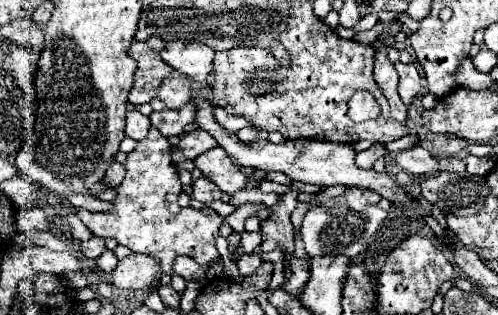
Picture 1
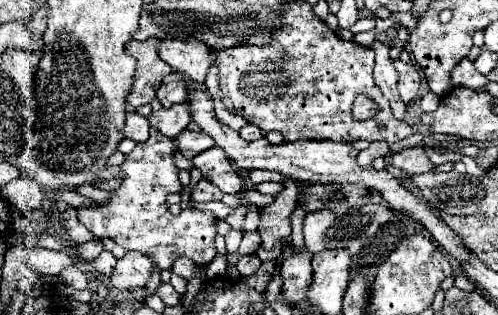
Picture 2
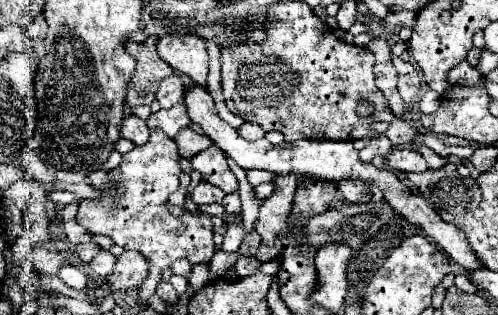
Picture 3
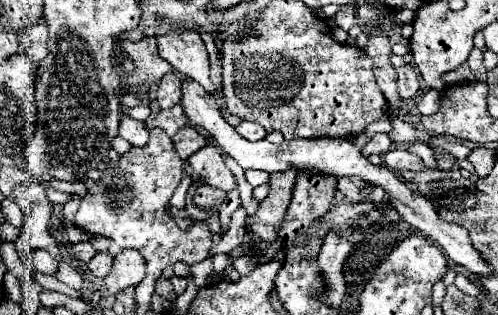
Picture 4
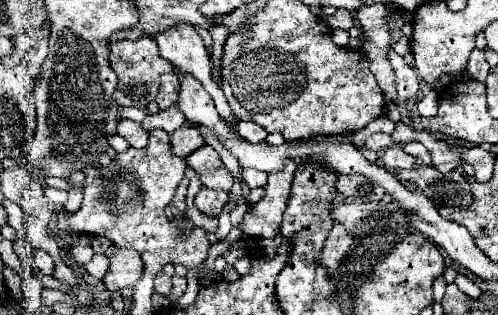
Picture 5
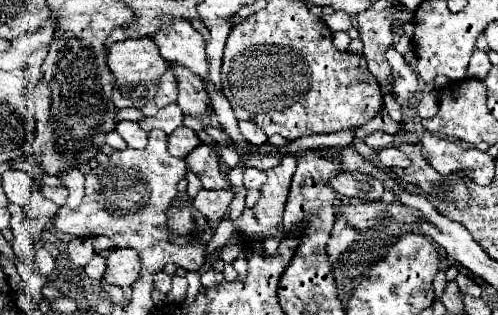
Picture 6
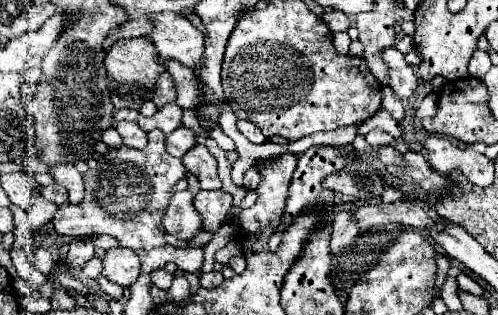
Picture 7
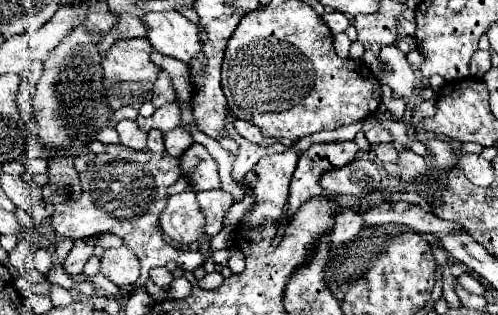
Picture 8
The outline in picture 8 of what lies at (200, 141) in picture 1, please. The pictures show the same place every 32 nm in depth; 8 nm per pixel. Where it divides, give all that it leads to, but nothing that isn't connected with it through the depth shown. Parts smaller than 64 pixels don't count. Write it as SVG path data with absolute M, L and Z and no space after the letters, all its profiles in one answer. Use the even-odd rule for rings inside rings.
M176 126L172 132L164 134L164 146L168 150L170 156L180 158L182 152L192 144L192 136L188 130L184 130L182 126Z

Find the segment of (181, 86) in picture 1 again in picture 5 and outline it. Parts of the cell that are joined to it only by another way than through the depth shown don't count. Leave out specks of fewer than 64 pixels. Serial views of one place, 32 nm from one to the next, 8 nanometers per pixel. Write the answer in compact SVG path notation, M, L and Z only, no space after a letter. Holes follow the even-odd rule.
M174 72L162 74L162 76L160 76L160 90L158 90L158 96L156 96L156 102L158 102L160 110L170 108L172 104L176 104L178 92L180 92L178 76L176 76Z

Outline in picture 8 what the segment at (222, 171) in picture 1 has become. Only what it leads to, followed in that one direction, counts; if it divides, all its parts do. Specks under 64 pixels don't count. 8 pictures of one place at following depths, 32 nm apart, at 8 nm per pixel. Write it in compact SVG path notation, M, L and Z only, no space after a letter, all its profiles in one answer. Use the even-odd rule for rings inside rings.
M192 144L180 156L180 170L182 178L194 186L194 192L220 188L216 160L208 154L208 150L202 144Z

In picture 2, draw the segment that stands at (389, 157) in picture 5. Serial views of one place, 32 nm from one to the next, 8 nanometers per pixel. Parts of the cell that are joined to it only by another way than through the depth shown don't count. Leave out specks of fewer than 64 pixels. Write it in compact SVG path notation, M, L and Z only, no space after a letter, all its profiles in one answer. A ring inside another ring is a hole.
M406 148L406 150L394 152L390 156L390 166L400 168L406 174L424 174L424 172L436 170L422 148Z

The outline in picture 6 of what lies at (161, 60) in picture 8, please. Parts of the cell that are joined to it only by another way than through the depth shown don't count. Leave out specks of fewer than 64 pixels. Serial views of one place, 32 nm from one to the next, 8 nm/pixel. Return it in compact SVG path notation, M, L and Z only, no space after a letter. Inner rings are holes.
M170 64L170 70L178 80L176 104L182 108L182 112L198 118L204 126L220 128L220 124L216 120L216 112L212 110L212 100L206 92L202 80L194 72L188 72L188 68L184 68L180 64Z

